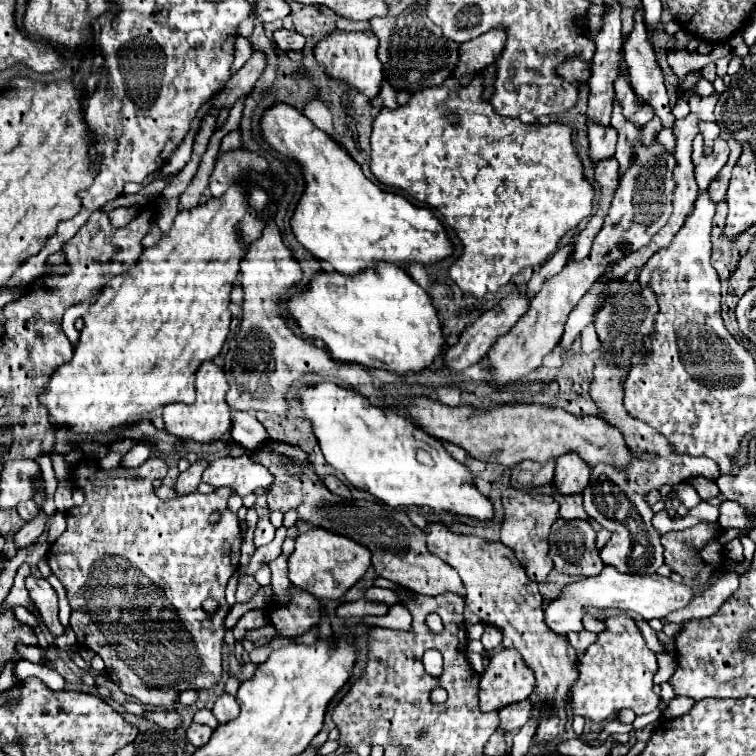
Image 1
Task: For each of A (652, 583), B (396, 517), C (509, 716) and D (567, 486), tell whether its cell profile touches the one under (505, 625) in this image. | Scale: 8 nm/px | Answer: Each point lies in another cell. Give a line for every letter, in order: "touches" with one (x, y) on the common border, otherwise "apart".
A: touches (547, 624)
B: touches (445, 563)
C: touches (532, 704)
D: apart

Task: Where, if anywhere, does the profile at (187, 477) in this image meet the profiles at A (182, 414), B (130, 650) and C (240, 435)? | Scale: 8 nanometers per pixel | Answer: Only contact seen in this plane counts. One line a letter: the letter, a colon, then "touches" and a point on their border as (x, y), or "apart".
A: apart
B: touches (187, 494)
C: apart

